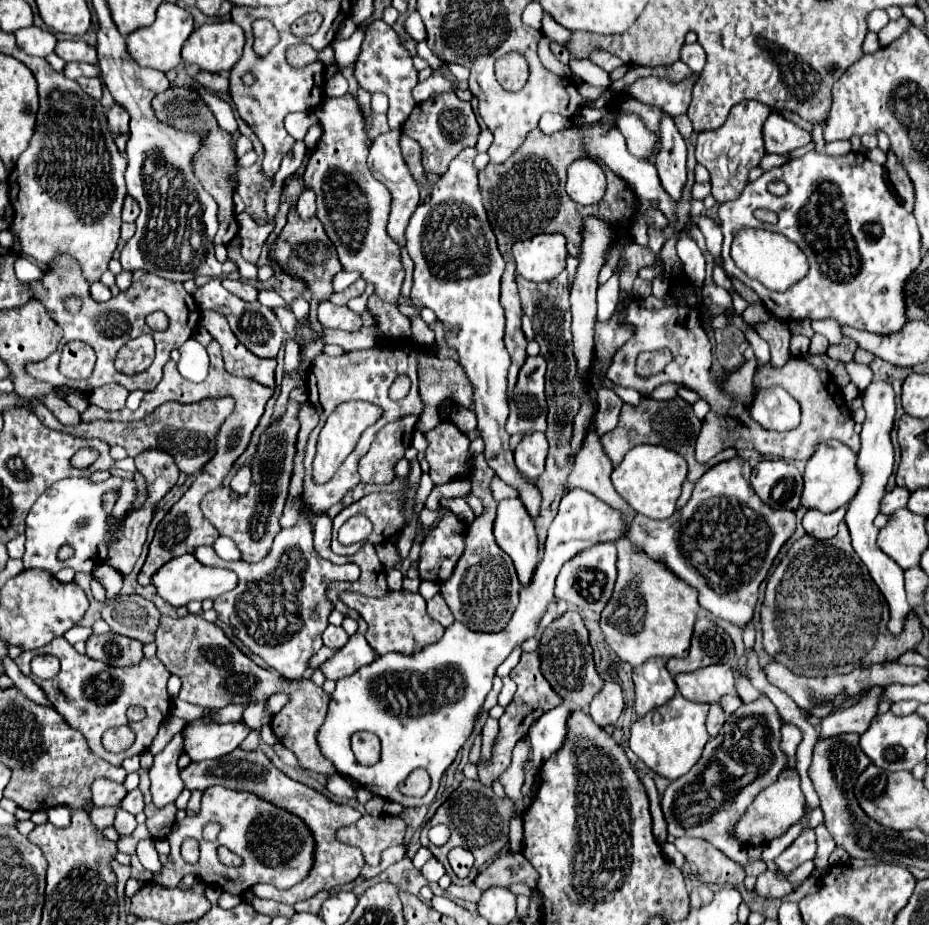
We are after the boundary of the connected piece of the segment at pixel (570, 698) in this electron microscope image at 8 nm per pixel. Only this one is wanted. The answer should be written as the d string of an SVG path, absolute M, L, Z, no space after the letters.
M576 608L566 610L560 618L556 618L542 632L538 652L540 652L540 670L544 678L548 680L548 684L554 688L554 692L572 708L586 710L604 680L596 672L594 658L592 658L592 646L590 646L590 634Z

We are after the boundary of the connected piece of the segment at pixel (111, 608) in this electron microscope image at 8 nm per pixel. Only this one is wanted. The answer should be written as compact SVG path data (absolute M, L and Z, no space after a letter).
M118 596L114 602L108 602L102 610L102 620L116 634L124 634L150 644L158 628L158 608L154 602L142 596Z

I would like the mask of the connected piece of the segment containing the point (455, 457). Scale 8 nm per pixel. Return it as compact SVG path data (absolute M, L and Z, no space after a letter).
M440 422L432 432L426 432L428 438L428 450L426 450L426 462L430 466L428 474L434 484L444 484L454 478L468 476L472 470L472 458L468 456L468 438L452 424L452 422Z

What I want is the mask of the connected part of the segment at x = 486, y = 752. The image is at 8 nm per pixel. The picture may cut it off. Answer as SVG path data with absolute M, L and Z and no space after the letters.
M489 717L486 723L484 724L481 732L482 746L480 759L484 763L488 763L489 760L491 759L493 741L496 738L498 732L499 732L498 720Z

